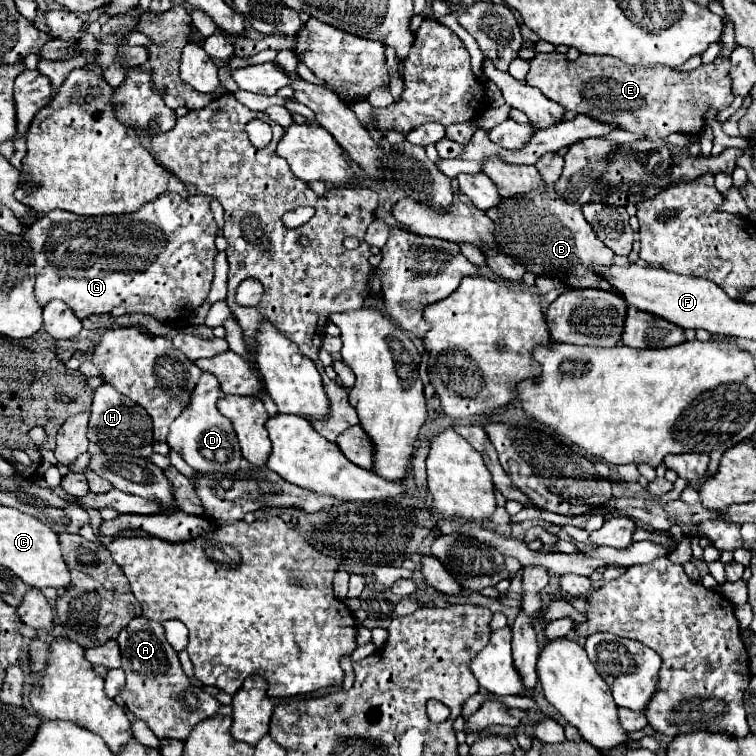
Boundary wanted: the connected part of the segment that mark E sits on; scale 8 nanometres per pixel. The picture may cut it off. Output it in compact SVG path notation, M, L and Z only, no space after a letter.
M538 53L530 61L530 71L526 75L526 85L538 87L548 99L560 103L568 111L584 113L590 117L596 117L598 121L620 121L626 131L640 133L650 141L666 139L670 133L686 133L696 135L706 125L706 111L708 107L714 107L718 111L726 109L734 97L732 97L732 81L728 77L730 61L718 57L710 65L700 65L694 71L682 73L670 67L632 67L626 65L614 57L608 55L580 55L576 61L568 61L560 53Z

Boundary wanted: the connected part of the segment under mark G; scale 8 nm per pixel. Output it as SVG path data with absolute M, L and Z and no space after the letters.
M164 193L142 205L130 215L108 217L80 217L74 213L52 211L38 217L30 229L24 231L24 239L34 251L36 267L36 301L44 307L52 299L68 303L78 319L90 315L110 313L114 307L124 305L128 313L152 315L158 321L174 321L194 313L208 297L210 283L214 279L214 239L218 225L210 211L208 195L192 195L182 199L178 193Z

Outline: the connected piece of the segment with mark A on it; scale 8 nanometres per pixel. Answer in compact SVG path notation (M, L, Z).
M134 617L128 627L120 631L116 641L122 651L122 669L126 673L126 687L122 691L126 709L146 721L158 739L184 741L196 723L218 713L220 703L202 687L194 687L184 675L178 653L166 641L160 623L148 621L146 617Z

